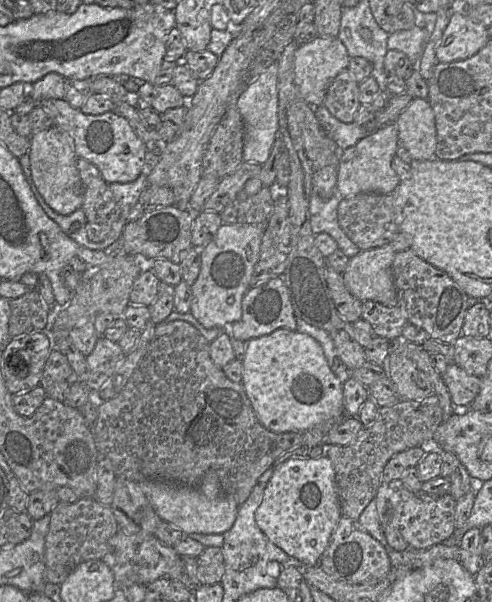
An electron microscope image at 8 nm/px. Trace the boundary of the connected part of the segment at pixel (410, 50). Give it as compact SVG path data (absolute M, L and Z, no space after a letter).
M415 25L410 29L389 34L387 47L389 50L404 52L408 56L413 70L418 71L420 58L428 39L428 31Z

